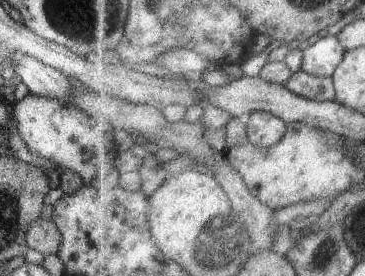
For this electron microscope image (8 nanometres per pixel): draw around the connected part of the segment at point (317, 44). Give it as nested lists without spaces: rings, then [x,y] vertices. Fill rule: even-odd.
[[[327,33],[312,41],[304,52],[303,71],[319,77],[334,77],[348,54],[338,35]]]

